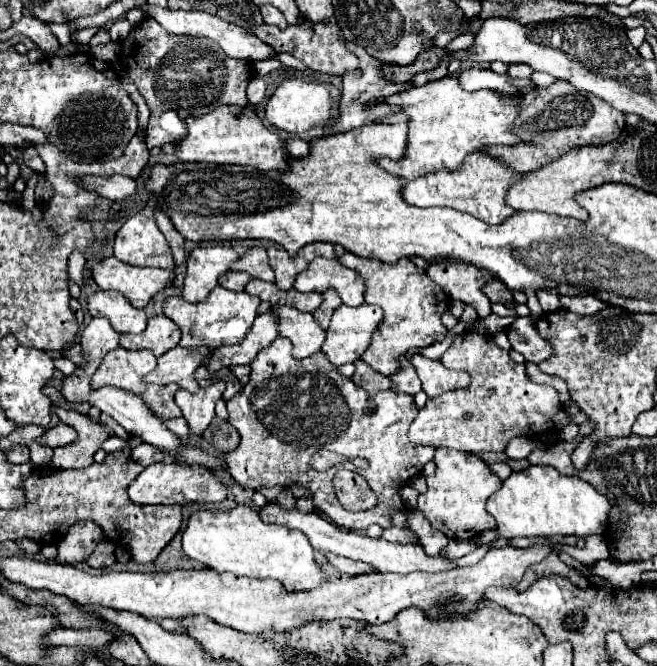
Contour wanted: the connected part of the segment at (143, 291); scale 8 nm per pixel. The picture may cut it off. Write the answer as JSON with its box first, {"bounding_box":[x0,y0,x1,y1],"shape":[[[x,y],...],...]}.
{"bounding_box":[92,257,176,309],"shape":[[[108,257],[92,267],[92,277],[100,289],[120,291],[134,307],[142,309],[148,305],[148,299],[176,279],[176,273],[172,269],[134,267],[116,257]]]}

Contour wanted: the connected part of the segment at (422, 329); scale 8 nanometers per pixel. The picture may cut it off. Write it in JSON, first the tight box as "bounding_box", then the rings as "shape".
{"bounding_box":[338,251,450,377],"shape":[[[344,251],[344,255],[340,255],[338,261],[358,271],[364,277],[366,303],[374,303],[384,309],[384,321],[378,327],[378,333],[372,335],[372,343],[362,355],[362,361],[366,361],[374,371],[390,377],[398,371],[400,367],[398,359],[402,353],[406,353],[408,349],[416,349],[416,347],[428,347],[444,339],[446,327],[442,325],[440,315],[446,311],[450,299],[410,259],[402,259],[396,265],[390,265],[378,259],[366,259],[350,251]]]}

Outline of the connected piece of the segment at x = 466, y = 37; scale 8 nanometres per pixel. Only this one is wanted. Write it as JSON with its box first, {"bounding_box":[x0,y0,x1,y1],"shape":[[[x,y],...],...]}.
{"bounding_box":[446,33,474,51],"shape":[[[460,33],[446,49],[450,49],[450,51],[460,51],[460,49],[466,49],[468,45],[472,45],[474,43],[474,33]]]}

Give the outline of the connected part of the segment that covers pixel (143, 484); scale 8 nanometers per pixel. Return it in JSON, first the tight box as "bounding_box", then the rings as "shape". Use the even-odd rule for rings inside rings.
{"bounding_box":[128,463,226,505],"shape":[[[152,463],[144,467],[144,471],[130,483],[128,487],[128,497],[136,505],[186,505],[186,503],[216,503],[226,497],[226,487],[222,481],[212,475],[206,467],[202,465],[176,465],[176,463]]]}

